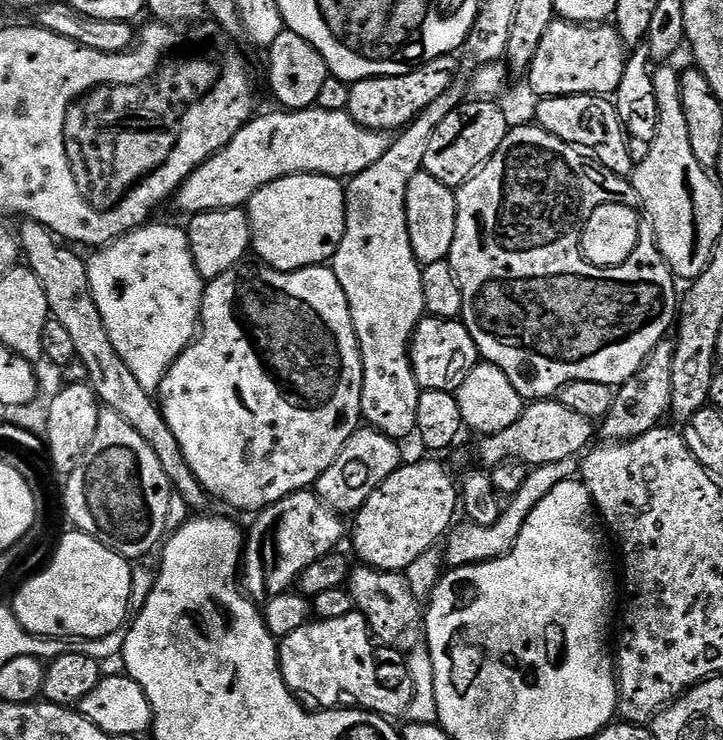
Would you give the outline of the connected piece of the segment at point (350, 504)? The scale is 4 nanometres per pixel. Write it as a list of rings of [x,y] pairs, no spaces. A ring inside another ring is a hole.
[[[367,426],[357,428],[356,433],[346,442],[346,446],[338,454],[338,458],[316,479],[314,491],[322,502],[326,502],[337,514],[355,514],[360,507],[394,474],[394,470],[400,467],[401,445],[392,440],[386,434],[377,432],[376,429]]]

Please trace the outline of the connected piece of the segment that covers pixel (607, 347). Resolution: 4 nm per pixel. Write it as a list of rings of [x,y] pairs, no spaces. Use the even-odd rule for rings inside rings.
[[[516,126],[509,127],[506,138],[502,142],[502,146],[498,146],[498,150],[493,156],[489,158],[482,165],[481,168],[473,174],[471,178],[464,183],[461,188],[455,189],[456,194],[456,225],[454,226],[454,242],[450,246],[450,254],[448,255],[448,264],[454,270],[454,274],[458,278],[458,286],[462,286],[462,310],[459,314],[459,319],[466,326],[466,330],[470,330],[470,338],[474,338],[474,342],[478,346],[481,357],[487,363],[498,366],[498,370],[502,370],[502,374],[506,374],[506,378],[510,378],[510,383],[513,384],[514,390],[518,390],[518,394],[524,397],[525,401],[531,402],[534,400],[546,400],[555,397],[559,392],[565,388],[568,384],[574,382],[602,382],[603,384],[611,384],[613,386],[619,386],[625,384],[630,378],[634,378],[634,374],[638,374],[638,370],[648,361],[650,353],[657,348],[660,343],[673,331],[678,315],[678,292],[676,296],[676,284],[678,285],[677,277],[673,276],[670,266],[662,258],[662,254],[658,250],[655,239],[651,235],[641,235],[640,240],[637,242],[636,249],[630,254],[628,258],[621,265],[614,266],[613,268],[599,268],[598,266],[590,265],[584,260],[584,256],[580,250],[580,235],[583,232],[583,221],[587,219],[590,214],[594,213],[594,210],[598,206],[602,206],[604,203],[614,203],[618,198],[632,198],[635,197],[636,191],[632,185],[631,179],[626,176],[619,176],[614,174],[614,170],[606,170],[606,166],[602,166],[597,160],[593,160],[587,152],[576,148],[572,144],[562,142],[562,138],[554,138],[554,134],[550,134],[545,128],[539,126],[531,126],[532,128],[516,128]]]

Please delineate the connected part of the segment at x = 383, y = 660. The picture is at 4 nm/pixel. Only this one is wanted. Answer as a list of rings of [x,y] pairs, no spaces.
[[[354,610],[346,618],[313,619],[294,630],[294,634],[283,637],[278,647],[280,673],[297,697],[309,696],[328,710],[335,709],[345,696],[356,703],[353,705],[377,716],[397,718],[407,713],[412,701],[408,661],[396,653],[395,647],[378,647],[362,613]]]

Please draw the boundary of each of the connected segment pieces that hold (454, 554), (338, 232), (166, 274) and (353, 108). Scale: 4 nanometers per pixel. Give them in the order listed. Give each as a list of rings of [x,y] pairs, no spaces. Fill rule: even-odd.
[[[575,459],[563,460],[562,462],[550,462],[546,466],[538,466],[529,471],[526,482],[522,482],[522,490],[518,490],[515,496],[507,501],[506,507],[501,511],[498,522],[494,526],[478,526],[471,522],[457,523],[449,531],[442,544],[442,560],[449,569],[465,568],[471,564],[485,564],[488,560],[497,560],[504,556],[518,542],[518,534],[522,534],[522,526],[526,526],[526,518],[558,486],[558,482],[566,482],[577,475],[578,464]]]
[[[310,174],[278,178],[262,186],[246,205],[252,227],[251,251],[257,252],[267,267],[280,272],[327,265],[346,230],[345,191],[345,185],[335,176]]]
[[[149,222],[143,228],[135,228],[134,231],[118,237],[112,243],[103,245],[99,250],[93,251],[96,253],[93,254],[92,260],[90,256],[87,261],[90,290],[94,294],[94,302],[98,302],[98,314],[102,314],[102,318],[106,322],[106,334],[110,334],[110,342],[114,342],[114,350],[118,350],[122,362],[126,362],[126,366],[130,366],[134,378],[138,378],[138,382],[142,382],[142,386],[150,393],[155,393],[159,389],[160,383],[166,378],[166,374],[170,370],[170,366],[196,339],[201,325],[200,307],[202,306],[202,298],[206,287],[206,281],[198,274],[198,266],[194,266],[187,231],[183,227],[175,228],[172,224],[156,223]]]
[[[455,55],[443,56],[405,76],[376,76],[372,80],[355,81],[350,87],[350,102],[346,111],[363,128],[372,132],[395,133],[411,124],[422,114],[422,110],[426,110],[426,106],[430,106],[430,102],[442,98],[442,94],[453,87],[456,59]]]

